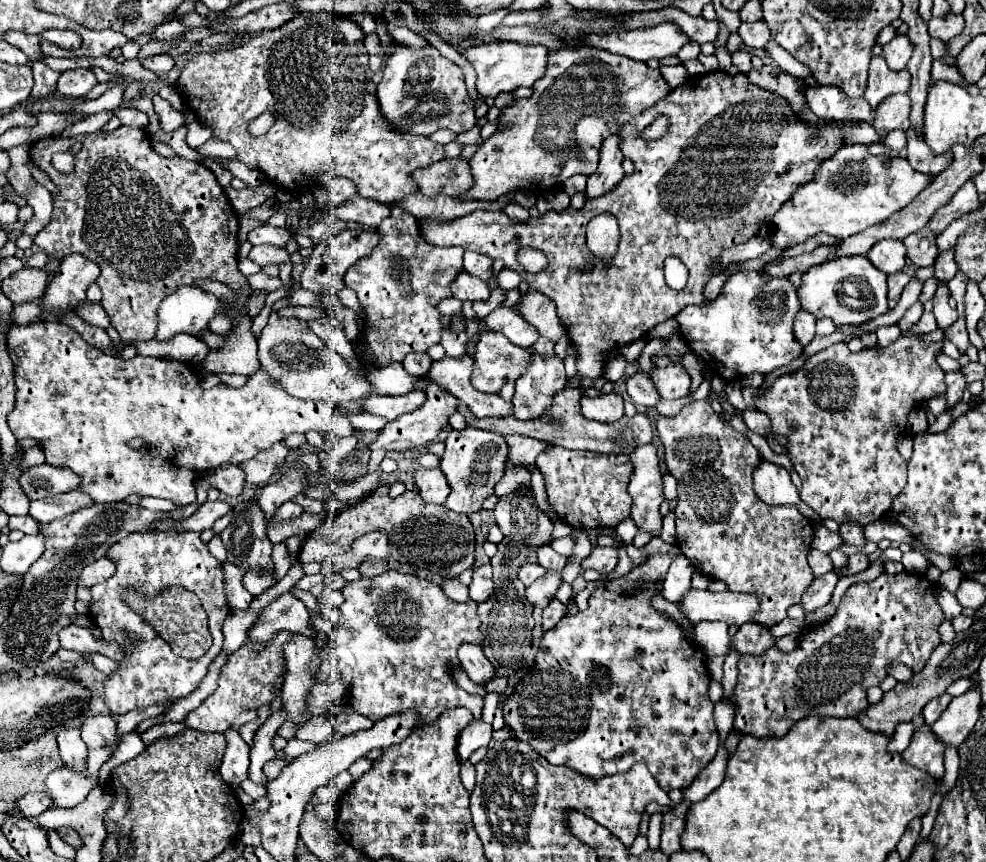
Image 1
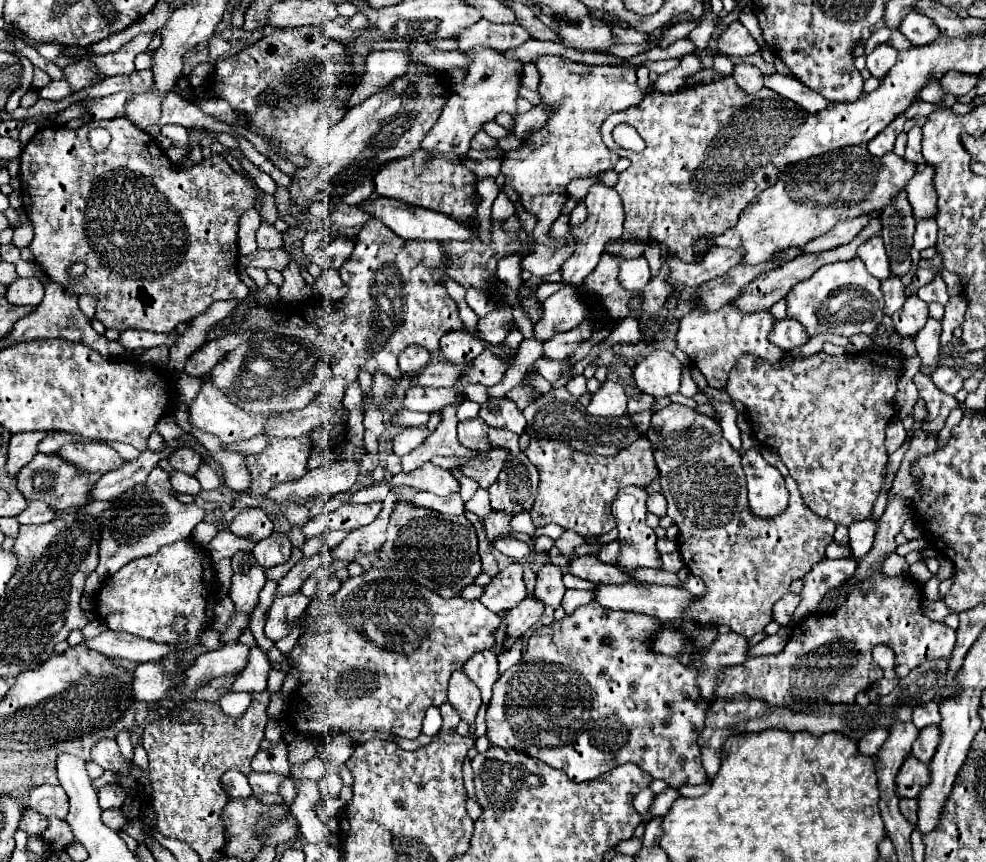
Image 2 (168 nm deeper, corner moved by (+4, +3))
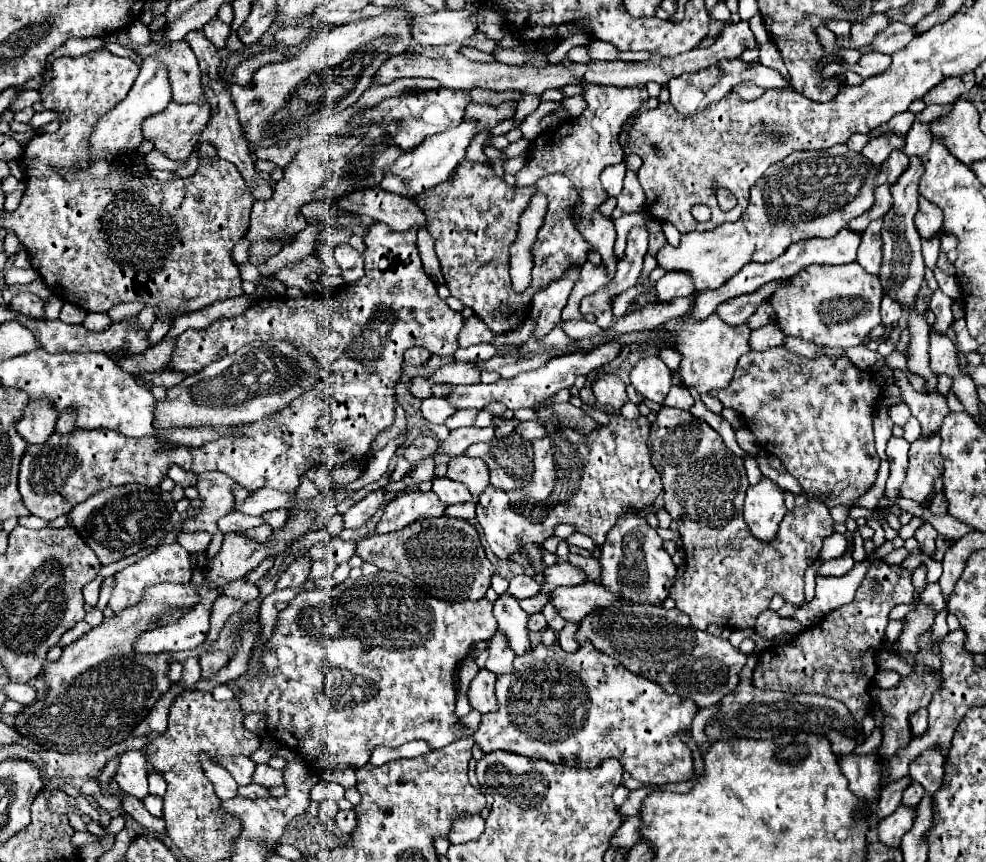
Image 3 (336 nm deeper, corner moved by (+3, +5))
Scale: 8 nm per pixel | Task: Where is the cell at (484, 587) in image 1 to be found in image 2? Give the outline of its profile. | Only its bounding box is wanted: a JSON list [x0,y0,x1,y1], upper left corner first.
[478,564,526,614]

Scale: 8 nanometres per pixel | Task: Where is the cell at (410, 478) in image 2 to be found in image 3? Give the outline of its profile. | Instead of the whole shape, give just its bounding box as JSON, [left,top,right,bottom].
[433,478,473,504]

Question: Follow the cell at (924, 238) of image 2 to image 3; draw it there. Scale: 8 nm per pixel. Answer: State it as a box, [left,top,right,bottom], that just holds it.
[923,238,939,270]

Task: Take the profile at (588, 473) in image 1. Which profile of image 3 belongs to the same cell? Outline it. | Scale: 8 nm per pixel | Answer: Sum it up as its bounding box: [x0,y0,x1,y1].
[477,414,663,560]

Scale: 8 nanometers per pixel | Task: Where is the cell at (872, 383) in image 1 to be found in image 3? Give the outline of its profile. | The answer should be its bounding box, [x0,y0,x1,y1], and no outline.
[715,346,883,506]

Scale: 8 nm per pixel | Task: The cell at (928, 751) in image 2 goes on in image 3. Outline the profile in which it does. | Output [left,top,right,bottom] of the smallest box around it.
[911,748,945,796]

